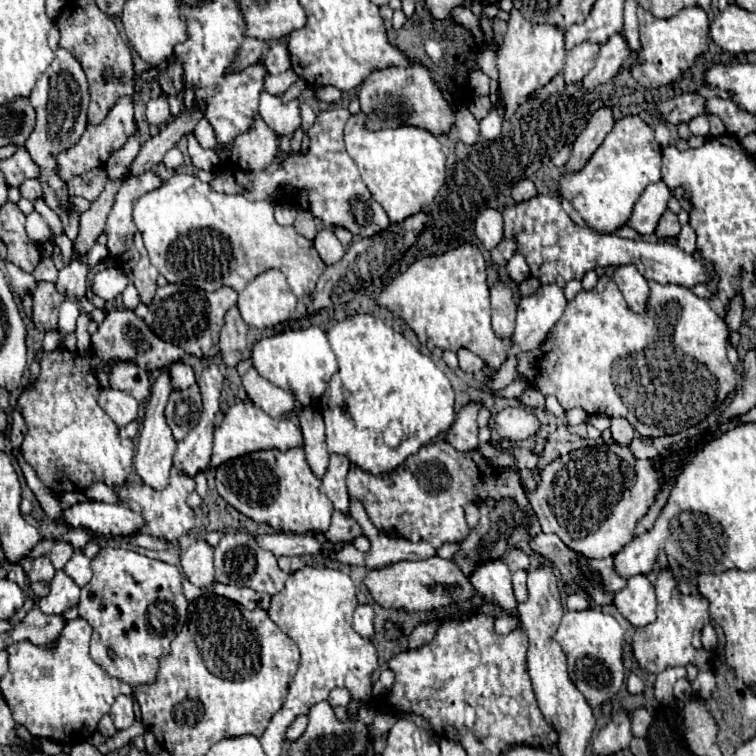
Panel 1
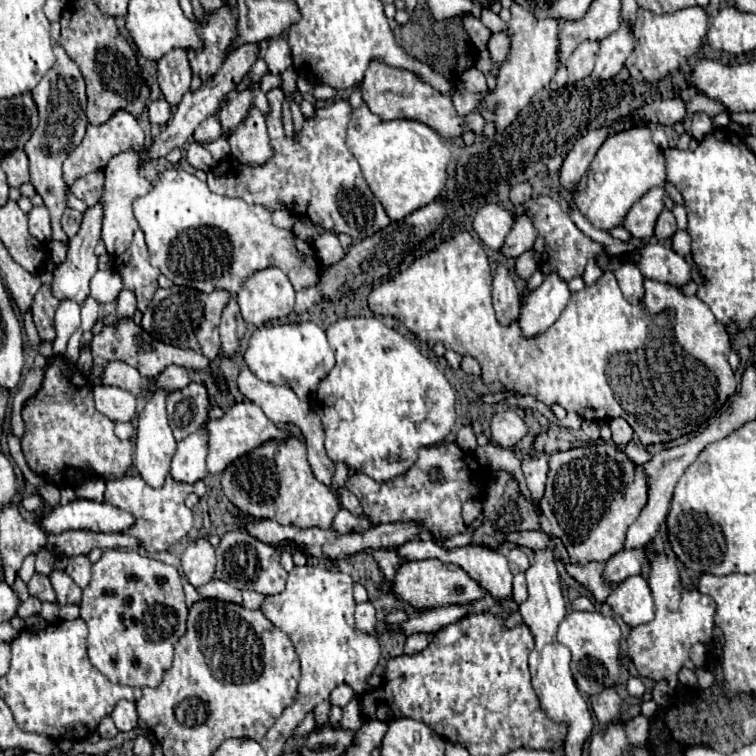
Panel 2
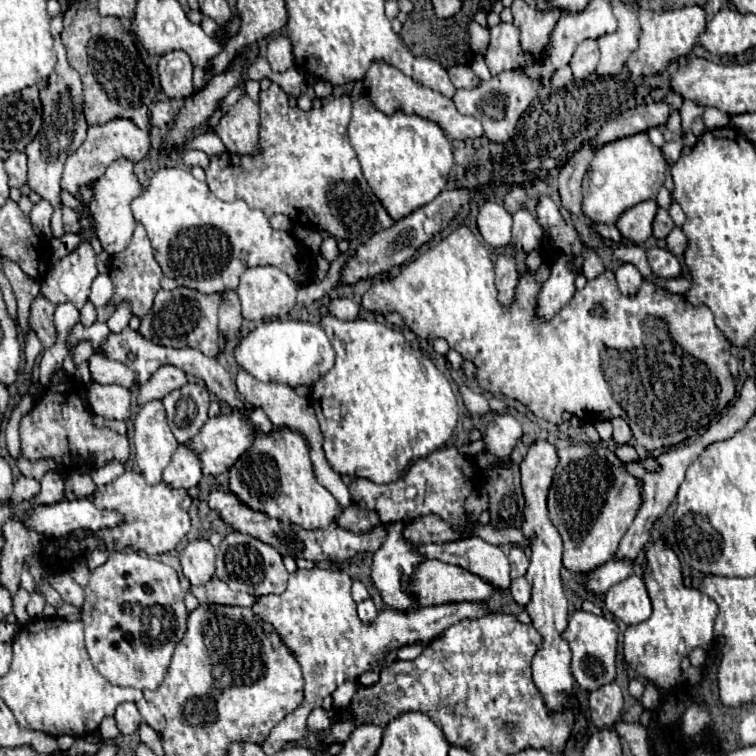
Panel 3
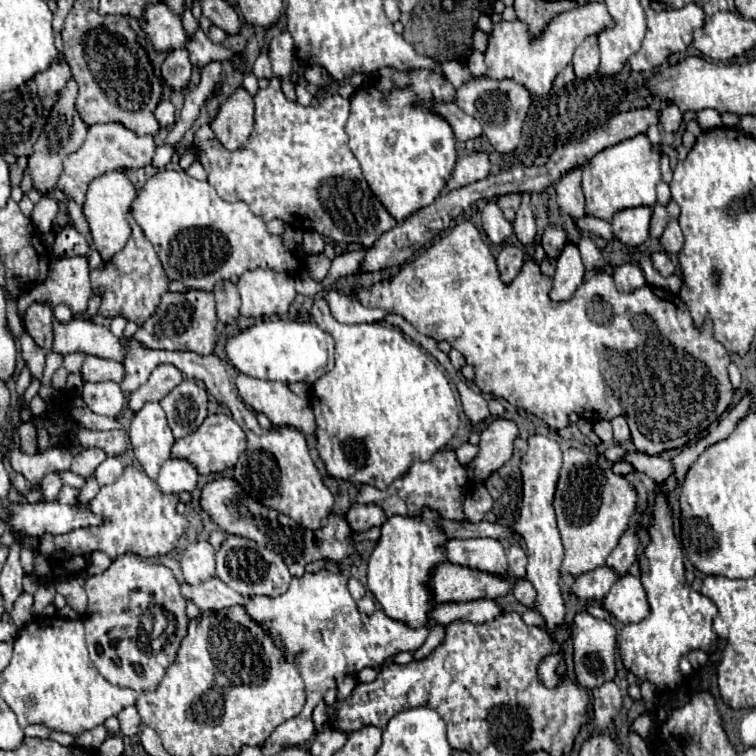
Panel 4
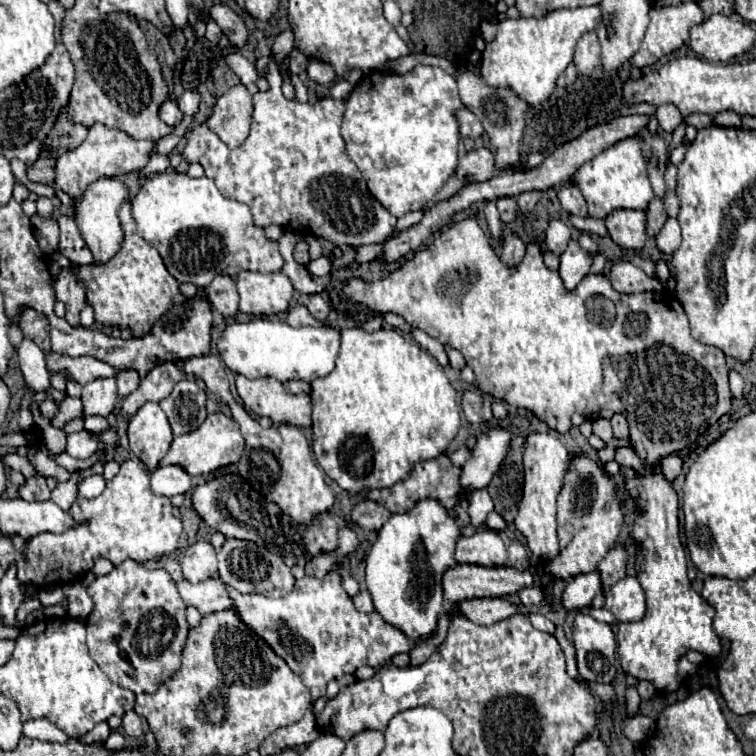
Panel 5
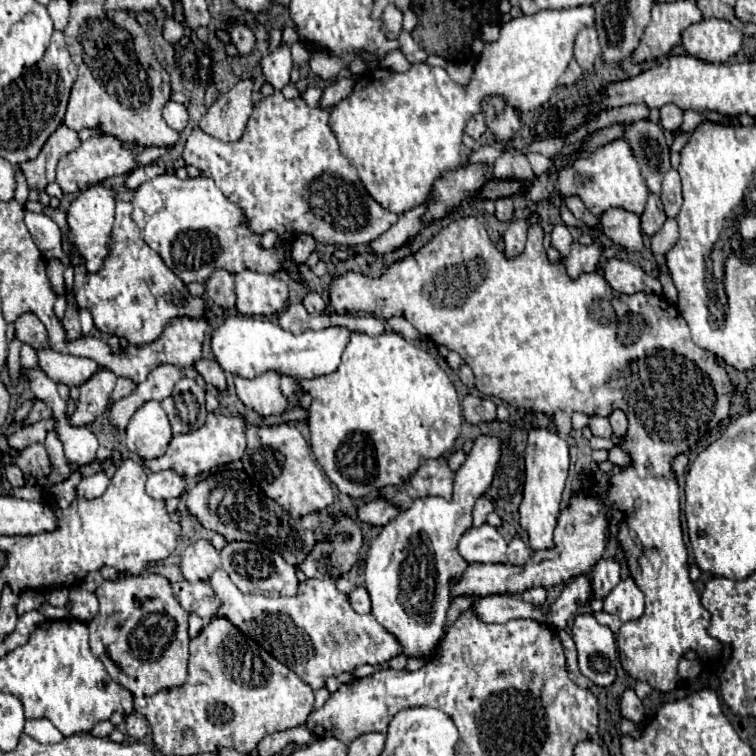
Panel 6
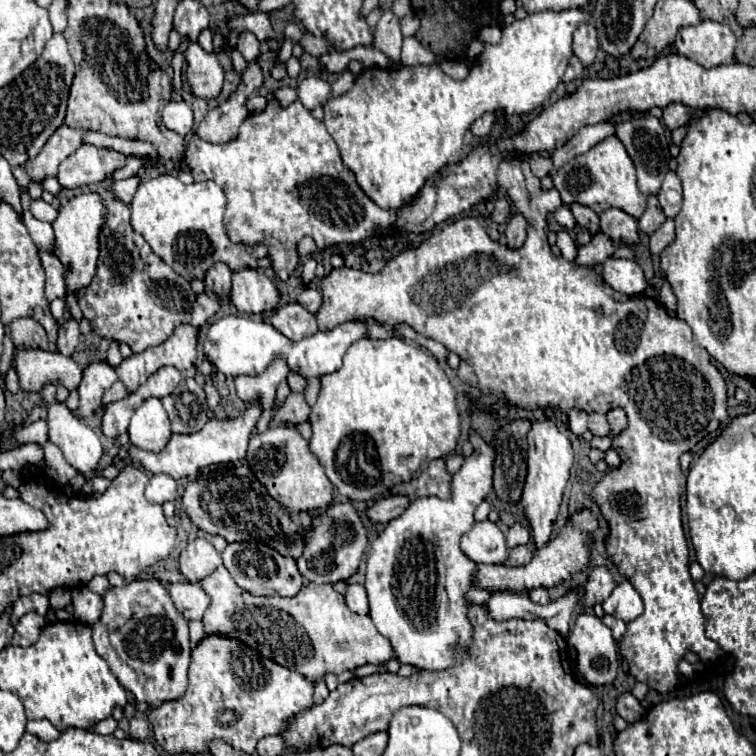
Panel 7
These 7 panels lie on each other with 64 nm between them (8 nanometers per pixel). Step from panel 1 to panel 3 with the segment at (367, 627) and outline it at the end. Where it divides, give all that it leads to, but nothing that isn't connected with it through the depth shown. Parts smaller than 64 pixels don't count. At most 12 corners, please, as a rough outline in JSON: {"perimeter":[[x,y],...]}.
{"perimeter":[[370,598],[358,604],[358,618],[374,622],[378,612]]}

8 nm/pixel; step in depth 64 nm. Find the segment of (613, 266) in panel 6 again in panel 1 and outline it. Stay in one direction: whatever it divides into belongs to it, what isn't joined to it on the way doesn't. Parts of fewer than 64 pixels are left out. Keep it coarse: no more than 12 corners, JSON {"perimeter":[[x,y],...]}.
{"perimeter":[[634,264],[618,266],[612,280],[628,308],[642,314],[650,288]]}

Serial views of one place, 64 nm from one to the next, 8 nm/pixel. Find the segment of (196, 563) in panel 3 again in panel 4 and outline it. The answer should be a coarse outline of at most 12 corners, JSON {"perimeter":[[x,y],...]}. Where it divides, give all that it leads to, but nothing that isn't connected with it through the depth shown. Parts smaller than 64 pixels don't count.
{"perimeter":[[192,542],[180,556],[184,580],[200,584],[214,576],[214,548]]}

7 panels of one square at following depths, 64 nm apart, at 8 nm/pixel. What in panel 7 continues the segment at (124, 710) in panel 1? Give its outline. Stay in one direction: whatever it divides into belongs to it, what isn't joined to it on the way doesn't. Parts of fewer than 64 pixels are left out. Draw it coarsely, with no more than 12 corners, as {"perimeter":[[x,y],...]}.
{"perimeter":[[140,716],[130,718],[130,738],[146,740],[150,726]]}

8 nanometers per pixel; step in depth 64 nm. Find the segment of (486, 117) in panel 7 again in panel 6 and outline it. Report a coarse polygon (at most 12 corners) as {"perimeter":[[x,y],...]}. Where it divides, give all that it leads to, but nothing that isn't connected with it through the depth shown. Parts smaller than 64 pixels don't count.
{"perimeter":[[474,114],[464,132],[478,140],[486,132],[484,116]]}

